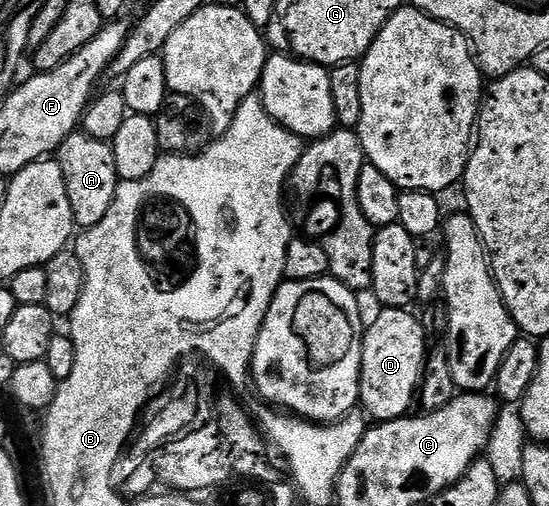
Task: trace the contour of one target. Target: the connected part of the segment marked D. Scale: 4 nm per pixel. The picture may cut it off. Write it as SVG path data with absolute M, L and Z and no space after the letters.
M386 307L377 312L376 320L367 324L364 333L359 406L369 420L389 423L405 418L413 410L429 346L424 324L411 315L411 310Z

